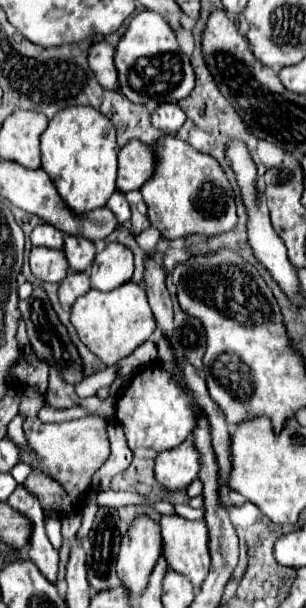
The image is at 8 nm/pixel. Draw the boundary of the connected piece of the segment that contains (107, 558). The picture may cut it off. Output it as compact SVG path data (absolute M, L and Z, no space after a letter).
M99 509L97 521L101 523L93 523L83 547L87 553L87 579L95 591L105 591L121 585L121 579L115 573L117 547L121 543L121 523L115 509Z

